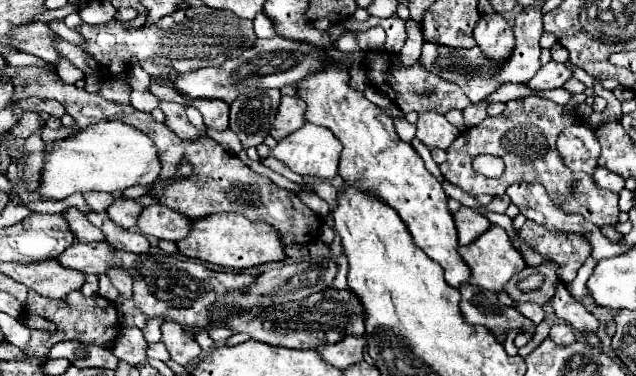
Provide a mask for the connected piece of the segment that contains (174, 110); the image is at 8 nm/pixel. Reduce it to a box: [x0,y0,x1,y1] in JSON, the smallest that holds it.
[160,100,202,140]

